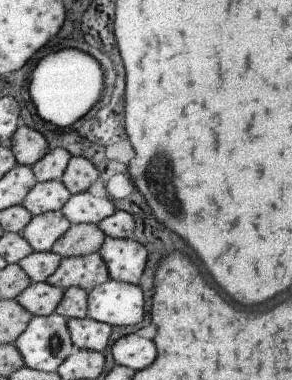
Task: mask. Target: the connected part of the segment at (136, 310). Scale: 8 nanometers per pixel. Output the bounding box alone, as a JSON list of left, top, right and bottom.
[86,278,143,325]

